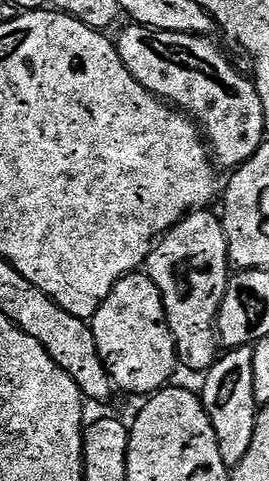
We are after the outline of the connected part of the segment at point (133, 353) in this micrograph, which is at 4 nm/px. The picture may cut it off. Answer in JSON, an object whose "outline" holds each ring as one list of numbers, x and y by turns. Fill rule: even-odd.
{"outline":[[137,271,116,282,112,294,104,298,100,310,96,310,94,319,89,321,89,326,94,331,96,350,100,350,100,358,117,391,119,388,122,392,131,392,134,396,149,398,155,392,161,392,173,381,170,379,174,376,174,368,179,367,178,351,174,345,174,335,166,321,166,311,164,302,160,298,160,290,156,290,156,282,152,282,149,276]]}

